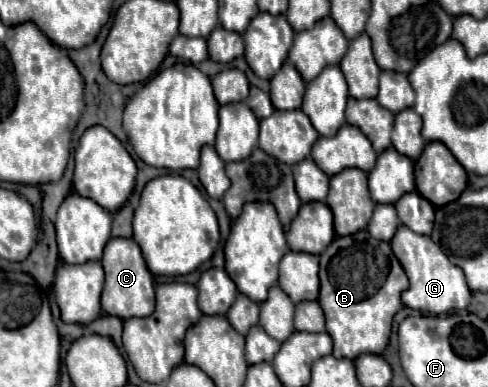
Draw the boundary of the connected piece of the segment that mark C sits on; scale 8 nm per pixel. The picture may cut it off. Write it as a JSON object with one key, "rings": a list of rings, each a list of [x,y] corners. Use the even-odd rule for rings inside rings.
{"rings":[[[111,238],[105,246],[103,254],[103,268],[105,268],[105,288],[101,294],[101,308],[105,314],[117,316],[121,320],[133,316],[149,316],[155,308],[155,284],[153,276],[143,262],[143,254],[133,238]]]}

